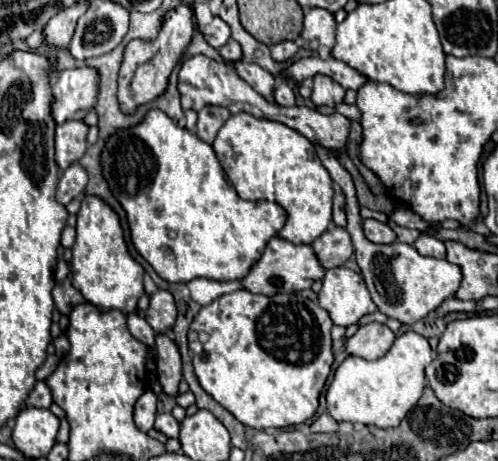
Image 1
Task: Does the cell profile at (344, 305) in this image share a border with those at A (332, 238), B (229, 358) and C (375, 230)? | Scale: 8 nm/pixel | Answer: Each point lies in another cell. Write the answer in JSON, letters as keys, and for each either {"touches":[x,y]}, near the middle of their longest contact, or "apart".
{"A":{"touches":[334,266]},"B":{"touches":[326,311]},"C":"apart"}

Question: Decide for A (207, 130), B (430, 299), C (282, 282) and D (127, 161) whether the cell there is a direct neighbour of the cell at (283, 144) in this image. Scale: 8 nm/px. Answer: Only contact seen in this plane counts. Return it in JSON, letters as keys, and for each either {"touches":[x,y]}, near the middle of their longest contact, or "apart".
{"A":{"touches":[220,128]},"B":{"touches":[323,164]},"C":{"touches":[292,242]},"D":{"touches":[244,198]}}

